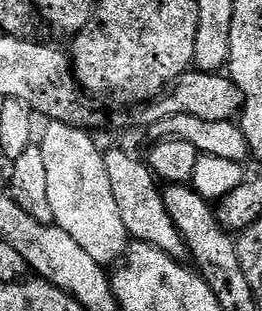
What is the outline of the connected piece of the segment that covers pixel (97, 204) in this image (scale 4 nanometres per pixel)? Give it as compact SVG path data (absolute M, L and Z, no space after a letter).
M50 121L47 126L43 133L41 130L40 144L44 151L53 224L68 231L73 241L84 247L84 251L88 251L88 255L92 255L92 259L103 267L121 262L132 238L124 227L124 219L120 219L116 198L112 196L103 150L98 150L97 143L90 138L93 136L87 130L59 121Z

